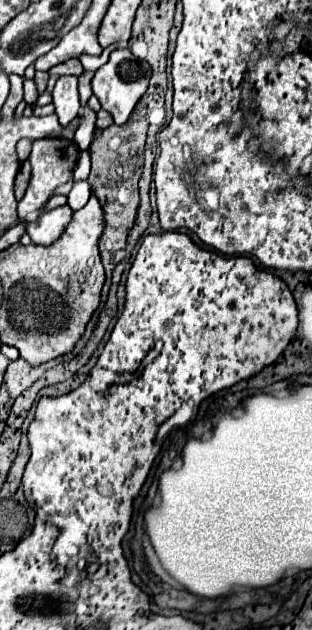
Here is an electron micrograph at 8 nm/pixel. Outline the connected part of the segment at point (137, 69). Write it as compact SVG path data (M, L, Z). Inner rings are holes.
M119 47L111 53L109 61L95 71L95 75L91 79L91 87L93 87L93 95L99 99L101 107L107 113L111 113L111 117L117 125L123 125L131 117L137 101L145 95L145 91L149 87L149 77L151 77L149 63L139 61L127 47Z

